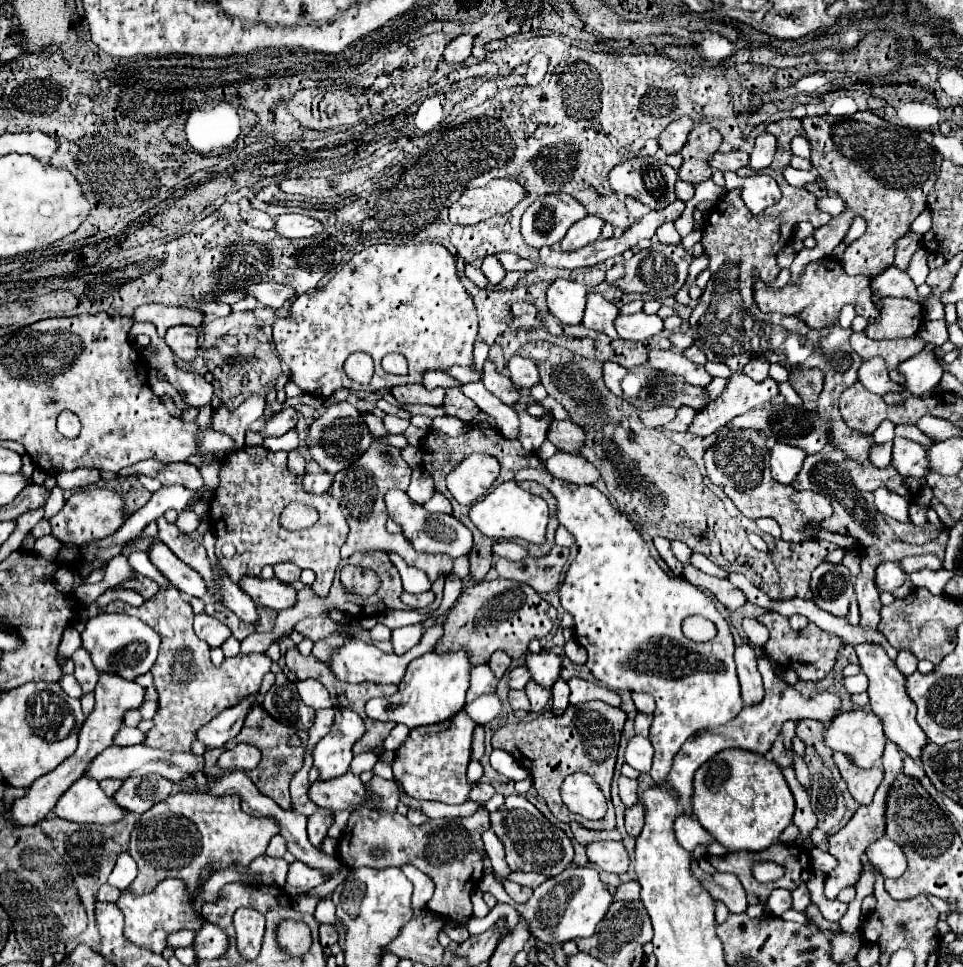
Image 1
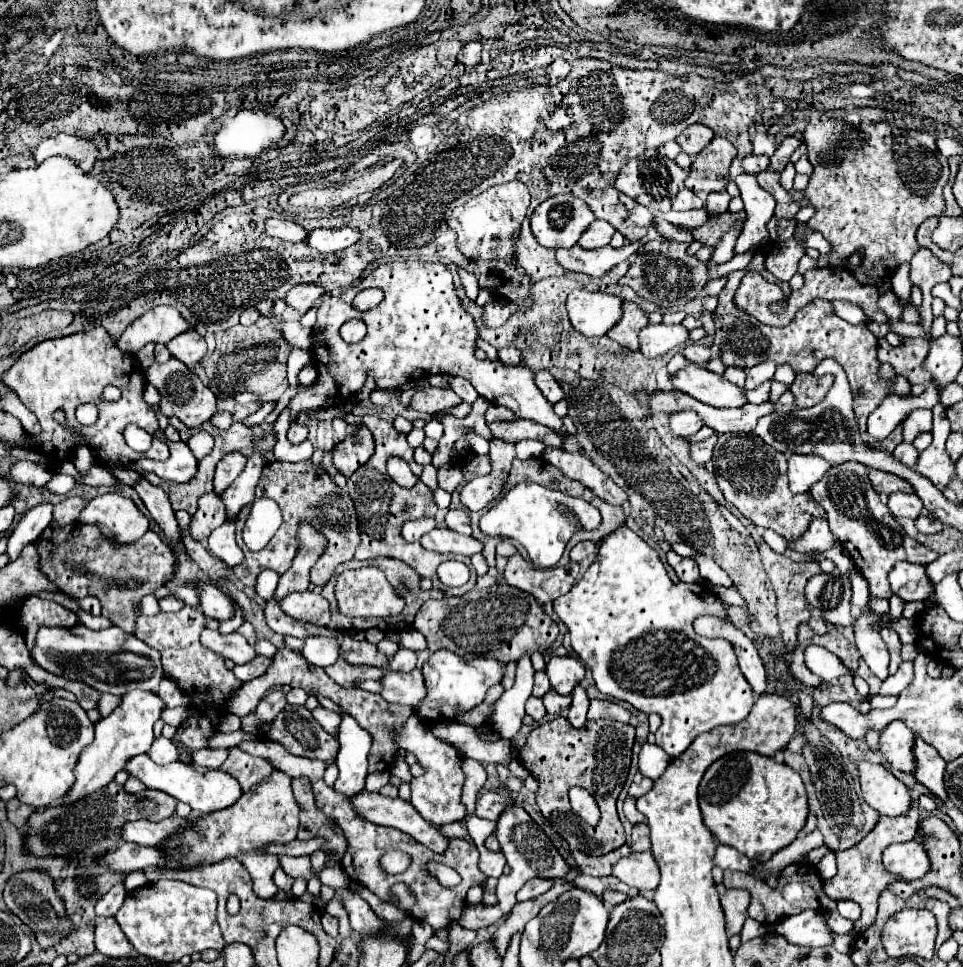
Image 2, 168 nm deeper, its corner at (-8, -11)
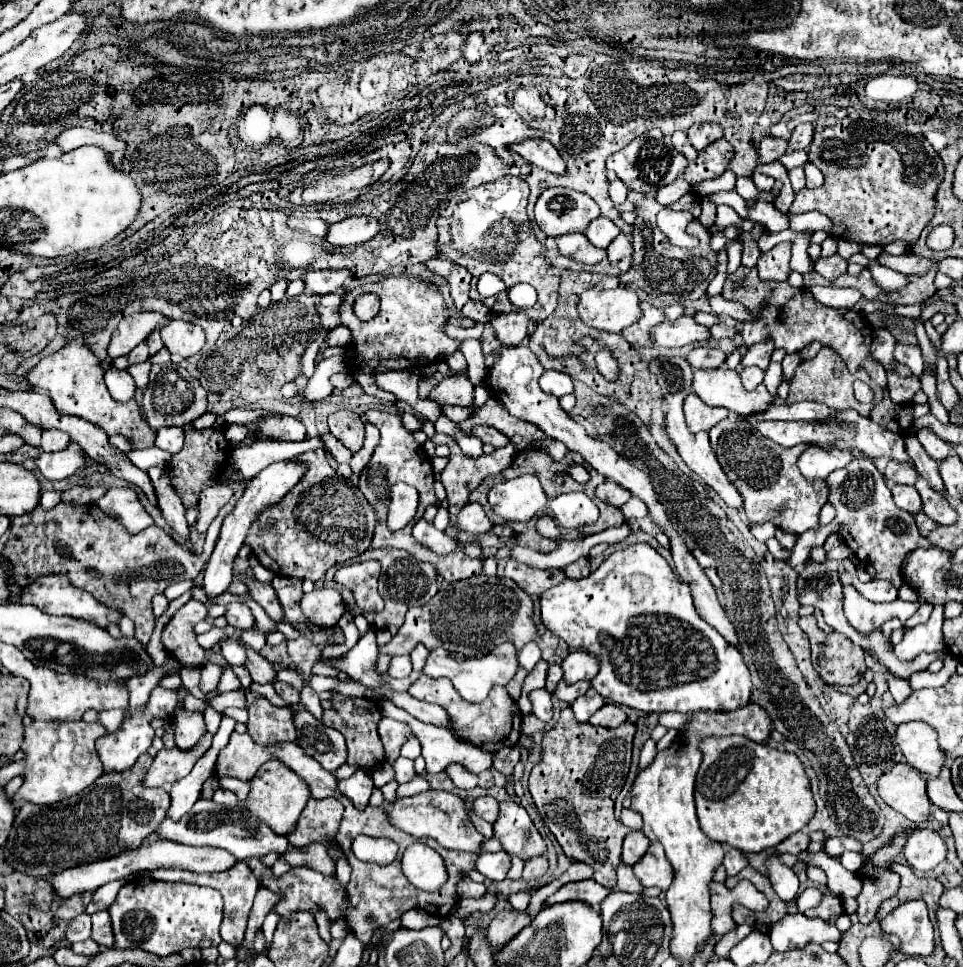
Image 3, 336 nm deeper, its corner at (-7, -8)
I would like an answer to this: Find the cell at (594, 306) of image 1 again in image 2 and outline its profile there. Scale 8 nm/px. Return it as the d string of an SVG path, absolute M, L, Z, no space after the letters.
M626 301L624 303L624 317L616 327L608 331L608 337L618 341L622 347L630 351L638 351L638 333L642 327L648 325L648 315L640 309L640 305Z

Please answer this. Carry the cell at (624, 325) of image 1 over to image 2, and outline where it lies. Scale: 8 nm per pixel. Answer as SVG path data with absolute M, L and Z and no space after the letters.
M648 325L640 331L640 351L646 357L658 357L688 341L688 329L682 325Z

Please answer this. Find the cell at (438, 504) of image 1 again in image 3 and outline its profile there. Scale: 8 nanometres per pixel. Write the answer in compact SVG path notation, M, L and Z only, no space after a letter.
M467 504L457 516L455 516L455 526L463 532L469 532L473 536L489 532L493 522L485 516L483 508L479 504Z

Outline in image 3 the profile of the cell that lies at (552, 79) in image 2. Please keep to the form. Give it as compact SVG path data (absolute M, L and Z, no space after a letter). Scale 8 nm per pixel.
M569 54L564 60L563 75L571 79L583 76L589 67L589 58L582 54Z

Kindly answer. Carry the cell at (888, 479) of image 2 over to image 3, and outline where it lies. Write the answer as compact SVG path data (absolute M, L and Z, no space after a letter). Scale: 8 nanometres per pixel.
M891 460L883 472L885 480L895 484L915 484L915 468L911 462L895 462Z

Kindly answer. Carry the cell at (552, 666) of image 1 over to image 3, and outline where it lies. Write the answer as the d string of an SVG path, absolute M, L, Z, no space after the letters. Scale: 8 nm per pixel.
M573 650L567 658L561 662L563 668L563 680L567 684L579 682L579 680L591 680L599 672L599 664L595 656L589 656L589 652Z

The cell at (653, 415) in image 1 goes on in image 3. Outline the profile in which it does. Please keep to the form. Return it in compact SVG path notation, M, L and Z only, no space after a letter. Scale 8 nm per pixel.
M693 392L685 398L683 412L685 412L685 420L687 420L689 432L701 432L701 430L707 432L707 430L713 428L717 422L721 422L723 418L729 416L729 410L707 406L707 404L703 404Z

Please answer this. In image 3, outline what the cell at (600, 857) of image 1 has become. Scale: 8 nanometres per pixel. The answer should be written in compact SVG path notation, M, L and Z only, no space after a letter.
M651 844L645 856L633 864L633 874L643 886L657 886L661 890L667 890L673 882L673 870L669 860L665 858L665 852L661 844Z

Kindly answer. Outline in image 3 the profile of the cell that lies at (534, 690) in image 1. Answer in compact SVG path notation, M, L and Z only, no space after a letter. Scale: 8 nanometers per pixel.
M563 680L557 684L553 696L563 700L565 704L573 704L581 694L585 694L589 690L589 682L575 682L575 684L565 684Z

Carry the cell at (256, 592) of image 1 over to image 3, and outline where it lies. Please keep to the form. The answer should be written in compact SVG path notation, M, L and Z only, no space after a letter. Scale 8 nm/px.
M315 588L301 598L301 610L305 618L319 626L335 626L345 612L341 594L331 588Z

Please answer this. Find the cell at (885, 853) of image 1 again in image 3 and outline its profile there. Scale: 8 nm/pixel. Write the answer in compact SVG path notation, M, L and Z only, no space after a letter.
M917 828L909 836L907 844L903 846L907 864L919 872L929 872L937 864L941 864L945 860L945 852L947 852L945 842L941 840L941 836L937 832L929 830L929 828L925 828L925 830Z

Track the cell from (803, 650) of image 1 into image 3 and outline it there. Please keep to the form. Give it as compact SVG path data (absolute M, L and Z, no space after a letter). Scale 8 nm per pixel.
M813 616L799 620L801 630L813 644L813 668L827 684L857 684L867 670L865 650L855 646L847 636L823 632Z

